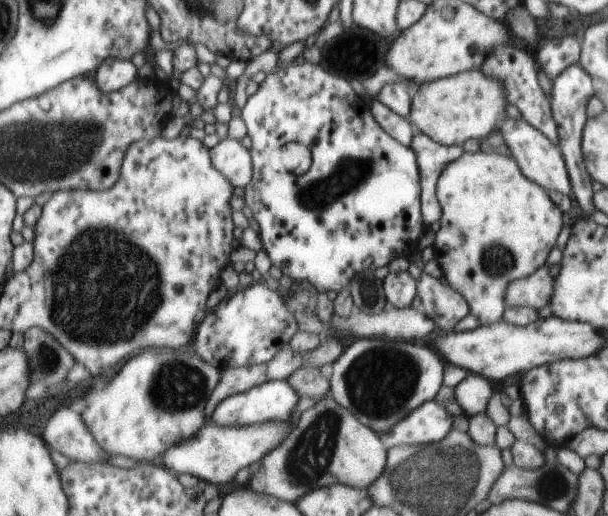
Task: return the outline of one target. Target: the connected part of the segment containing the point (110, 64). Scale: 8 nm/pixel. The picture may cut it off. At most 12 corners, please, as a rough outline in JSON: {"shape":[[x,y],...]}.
{"shape":[[107,58],[96,70],[101,92],[113,92],[139,78],[131,60]]}

